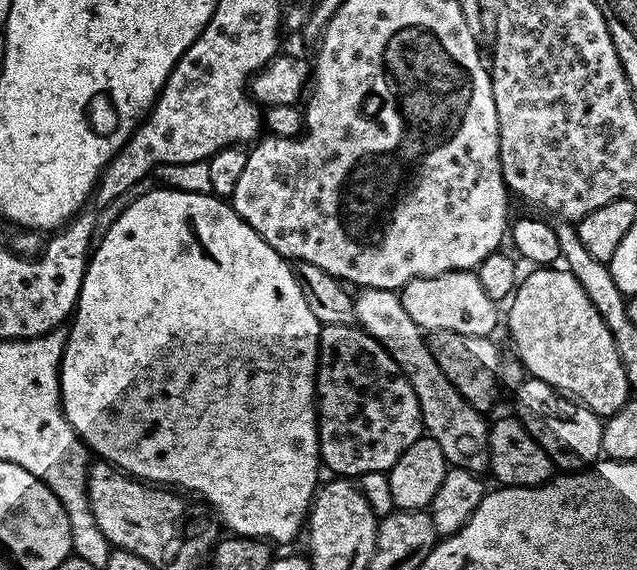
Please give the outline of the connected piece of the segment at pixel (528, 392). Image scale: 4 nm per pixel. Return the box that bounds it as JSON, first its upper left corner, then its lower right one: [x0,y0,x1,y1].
[515,378,603,472]

